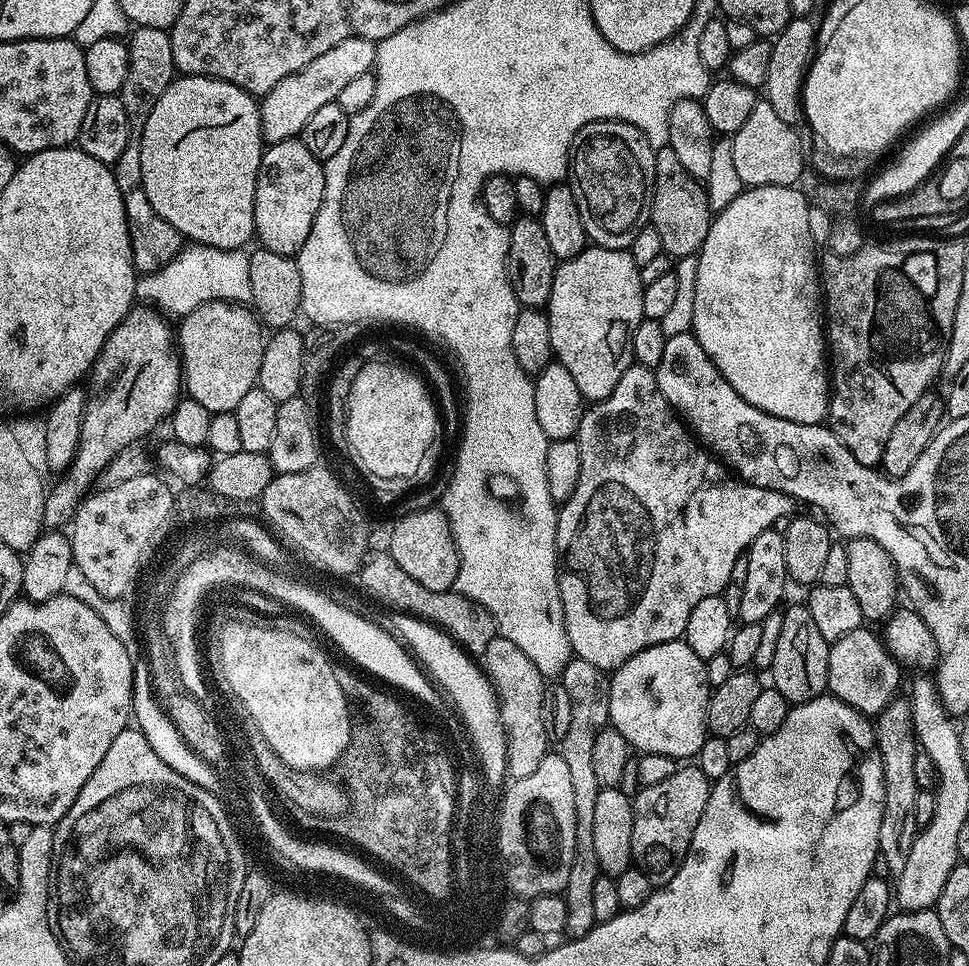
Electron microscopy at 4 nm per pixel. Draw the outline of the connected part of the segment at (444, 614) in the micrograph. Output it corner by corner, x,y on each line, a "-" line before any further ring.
377,551
372,564
365,569
364,581
372,588
374,594
371,599
377,605
385,604
385,609
424,619
425,622
447,632
469,654
483,654
490,638
498,635
494,618
478,602
455,590
443,592
421,586
419,582
414,582
414,578
410,578
410,574
406,574
406,570
402,570
402,566
398,566
398,562
394,562
394,558
387,551

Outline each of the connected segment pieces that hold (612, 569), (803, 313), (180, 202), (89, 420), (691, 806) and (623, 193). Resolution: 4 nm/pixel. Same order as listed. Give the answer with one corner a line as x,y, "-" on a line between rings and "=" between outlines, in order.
637,362
628,367
622,378
618,378
618,386
610,390
605,400
589,403
585,407
584,417
574,439
582,450
582,470
578,473
578,486
574,494
570,494
570,498
559,505
556,517
556,558
566,634
570,638
575,659
591,662
592,665
605,670
615,670
621,668
630,658
634,658
634,654
650,646
681,639
686,630
686,622
690,619
690,610
694,610
694,606
698,606
702,598
723,593
730,582
730,570
734,570
736,559
747,553
750,542
754,542
758,534
768,528
775,528
778,518
792,516
794,501
782,492
747,484
745,480
730,474
729,469
709,449
698,443
688,425
666,402
656,381
655,371
=
758,186
745,187
744,191
730,202
721,212
715,213
710,230
706,234
704,244
699,250
698,282
694,290
694,322
692,332
696,341
706,350
706,354
718,366
722,378
738,390
750,406
770,414
774,418
782,418
786,422
799,424
824,424
828,415
830,399
830,360
826,355
826,324
822,319
822,281
818,271
818,245
810,238
810,201
803,191
796,186
=
181,75
173,79
172,85
164,91
162,98
154,102
154,110
150,110
150,118
146,118
146,126
142,130
142,186
146,190
146,198
150,206
154,206
154,210
158,210
158,214
166,218
166,222
170,222
170,226
174,226
174,230
178,230
185,241
222,250
243,249
244,243
248,239
251,241
256,231
254,214
256,183
265,147
266,141
260,127
260,105
257,97
225,80
215,80
209,76
=
140,306
128,313
128,316
108,336
100,356
90,369
92,386
87,387
88,404
82,418
82,434
76,456
66,468
66,480
60,480
45,495
48,505
48,526
53,524
56,530
71,525
76,507
81,501
81,494
87,491
88,484
99,477
103,468
116,456
116,453
135,445
135,440
143,438
160,424
160,419
171,417
172,407
182,396
182,373
180,357
174,347
174,332
168,329
169,321
159,312
148,306
=
695,766
677,767
676,772
663,782
646,786
636,793
632,802
632,863
641,868
654,886
663,886
678,874
678,866
688,853
694,826
706,810
712,784
=
595,120
582,126
582,130
572,137
570,148
570,183
578,198
582,226
589,241
597,248
631,249
634,238
638,238
638,230
649,227
652,218
656,149
650,146
641,128
624,120

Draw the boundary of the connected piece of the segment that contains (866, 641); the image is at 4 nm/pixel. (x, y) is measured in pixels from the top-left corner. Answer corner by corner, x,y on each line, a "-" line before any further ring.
861,626
858,630
850,630
850,634
845,634
843,638
831,641
827,691
863,716
875,718
897,699
902,668
888,653
883,639
868,628
871,627

